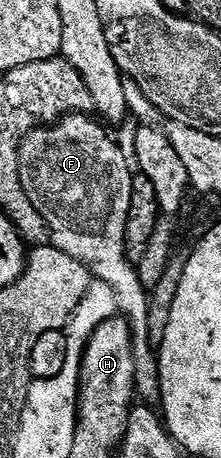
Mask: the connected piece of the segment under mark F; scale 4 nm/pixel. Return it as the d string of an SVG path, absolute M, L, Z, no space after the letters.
M71 114L49 126L32 129L23 138L18 151L20 182L28 198L32 198L32 206L44 214L53 247L85 264L94 280L103 280L112 286L119 313L130 323L130 331L134 333L137 399L143 404L158 406L162 403L162 387L156 348L150 343L148 334L150 297L148 289L140 282L137 267L126 257L124 238L135 173L128 156L126 161L125 154L105 132L107 129L97 119L90 118L86 114Z

